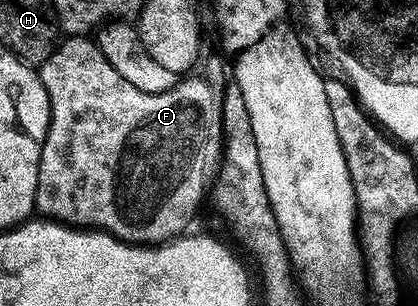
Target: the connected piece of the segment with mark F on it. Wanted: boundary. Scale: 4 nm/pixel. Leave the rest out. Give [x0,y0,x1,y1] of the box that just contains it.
[34,39,223,244]

